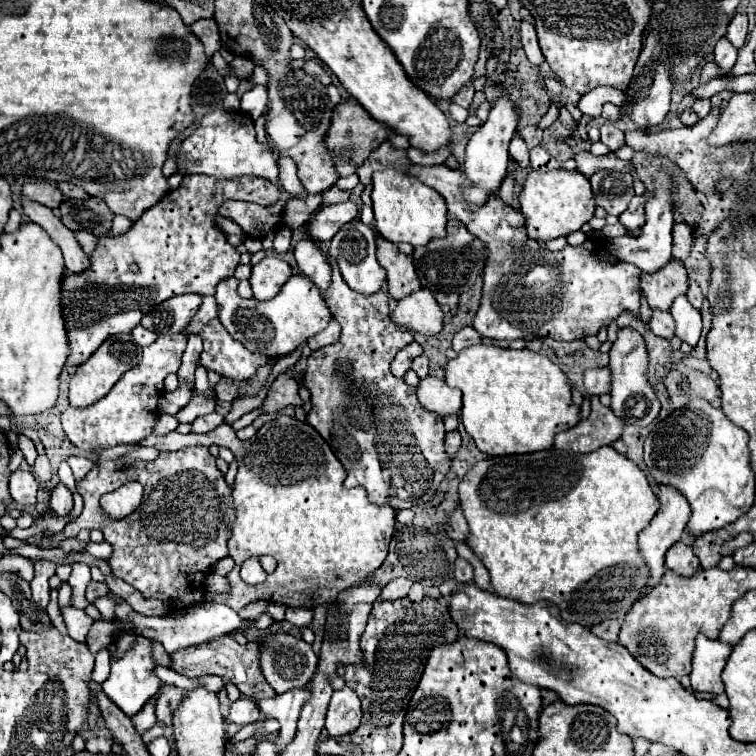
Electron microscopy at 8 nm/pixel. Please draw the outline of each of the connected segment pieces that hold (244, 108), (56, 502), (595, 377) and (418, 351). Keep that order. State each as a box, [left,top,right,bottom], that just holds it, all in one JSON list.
[[241,86,267,120],[51,484,73,516],[585,366,611,396],[391,342,423,378]]

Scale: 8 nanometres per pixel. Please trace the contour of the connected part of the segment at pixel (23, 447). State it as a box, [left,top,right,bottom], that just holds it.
[19,438,38,466]

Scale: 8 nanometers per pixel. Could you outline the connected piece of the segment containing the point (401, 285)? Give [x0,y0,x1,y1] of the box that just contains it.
[377,236,421,300]

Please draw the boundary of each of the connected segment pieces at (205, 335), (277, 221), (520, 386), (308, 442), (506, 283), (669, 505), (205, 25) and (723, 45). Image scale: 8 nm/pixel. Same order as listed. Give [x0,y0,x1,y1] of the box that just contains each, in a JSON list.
[[199,318,267,380],[219,190,293,238],[445,346,581,456],[139,416,395,612],[409,164,641,342],[639,486,691,594],[191,18,221,58],[715,38,737,74]]

